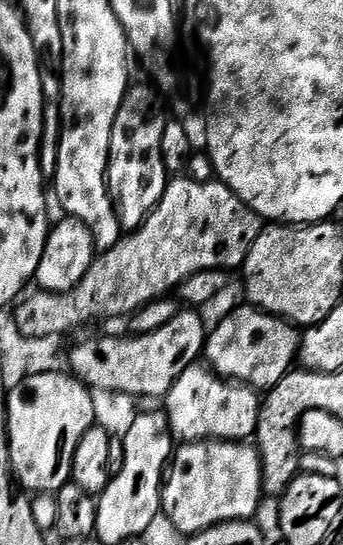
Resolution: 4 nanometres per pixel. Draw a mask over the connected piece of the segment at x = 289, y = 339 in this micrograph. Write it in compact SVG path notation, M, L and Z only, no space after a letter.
M250 304L223 318L208 333L205 362L221 378L242 382L259 392L273 389L290 374L299 356L301 334L292 323L266 314Z

